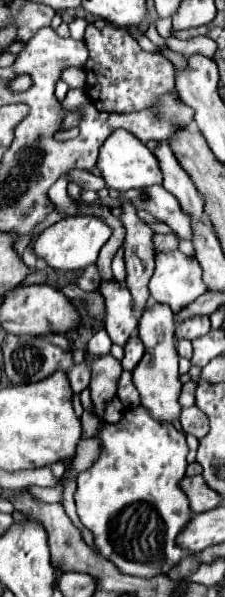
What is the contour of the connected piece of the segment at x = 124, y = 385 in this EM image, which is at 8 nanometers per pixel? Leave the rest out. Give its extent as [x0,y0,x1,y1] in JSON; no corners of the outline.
[117,371,141,407]

